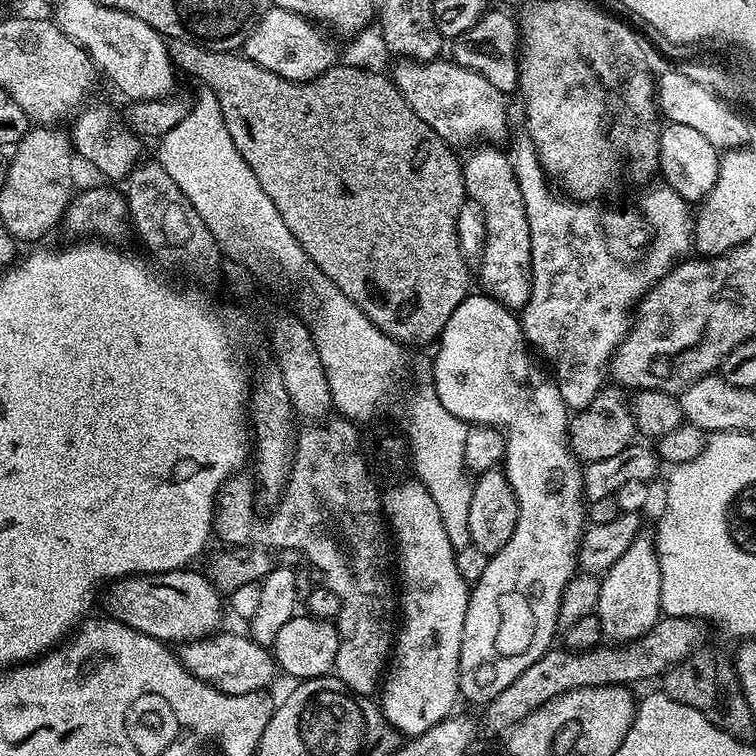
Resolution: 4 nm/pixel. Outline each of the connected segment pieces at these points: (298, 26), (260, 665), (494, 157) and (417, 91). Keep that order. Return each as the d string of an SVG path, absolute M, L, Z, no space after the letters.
M273 6L264 13L258 26L246 38L242 54L250 62L287 80L313 80L331 70L338 60L335 46L323 34L308 17Z
M217 631L211 638L189 640L187 644L179 645L178 655L182 666L191 676L205 680L211 688L218 689L222 694L237 696L264 692L267 684L278 676L271 651L265 645L255 644L247 634L235 636L232 632L224 631Z
M490 144L475 148L478 149L465 157L462 167L465 195L480 207L485 222L486 240L479 261L480 280L487 295L518 312L529 300L532 289L530 224L526 217L525 198L518 186L510 156Z
M437 58L427 62L417 62L415 60L404 60L400 62L393 72L390 72L390 79L396 83L396 88L406 98L406 102L450 146L456 144L468 144L474 142L500 142L508 132L508 108L504 105L505 93L498 90L498 86L488 82L480 73L473 69L463 68L454 59Z

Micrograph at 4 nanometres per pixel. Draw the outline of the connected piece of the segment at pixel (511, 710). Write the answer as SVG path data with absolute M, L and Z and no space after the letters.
M661 615L660 621L645 636L639 636L637 640L630 640L619 646L608 646L612 648L597 646L587 650L569 650L563 646L553 646L548 649L546 654L542 654L542 658L538 658L538 662L534 662L534 666L526 666L526 670L522 670L522 674L518 674L518 678L514 678L514 682L510 682L510 686L506 686L506 690L502 690L502 694L498 694L483 705L483 731L485 728L488 732L507 733L508 729L513 728L518 722L522 722L522 718L526 718L526 714L534 714L534 710L538 710L538 706L546 706L546 702L550 702L570 690L582 690L602 684L636 686L639 680L652 680L655 676L656 679L663 677L664 673L669 672L675 664L682 663L693 652L701 651L705 647L704 628L706 628L705 621L694 616Z

